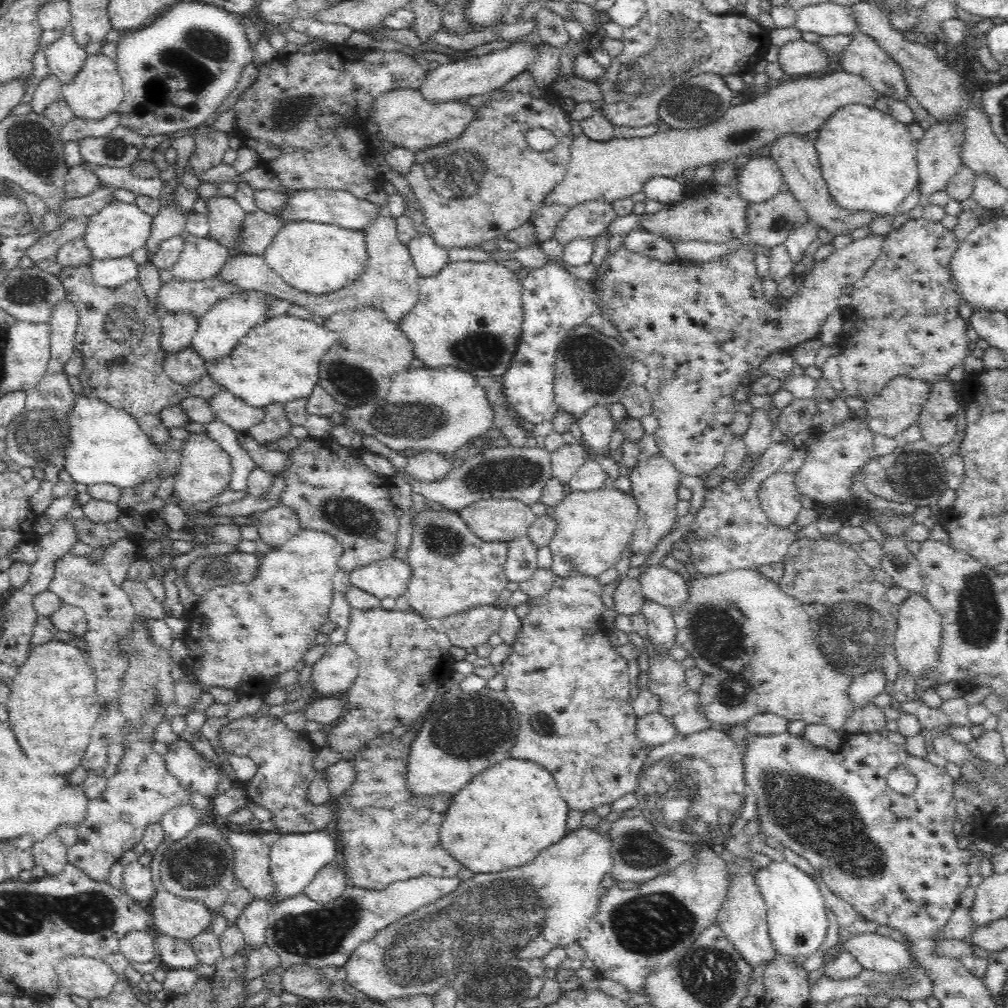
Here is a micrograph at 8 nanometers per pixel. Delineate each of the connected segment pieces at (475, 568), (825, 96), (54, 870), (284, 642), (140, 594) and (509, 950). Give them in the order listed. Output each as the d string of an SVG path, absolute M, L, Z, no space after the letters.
M447 510L417 511L412 529L413 538L407 554L412 576L405 595L418 615L444 618L476 605L492 604L500 598L500 592L506 589L509 581L505 573L508 541L485 542L468 529L461 516Z
M832 69L829 74L815 78L791 78L781 82L773 83L768 92L757 97L753 101L741 105L732 106L720 120L700 128L670 128L665 132L658 131L654 135L646 137L625 138L616 135L607 141L592 140L584 134L575 137L570 147L570 162L566 176L555 186L555 188L544 198L543 205L563 204L568 208L590 201L610 202L628 199L633 194L643 192L644 184L657 176L674 178L682 175L682 170L688 168L696 169L706 164L712 165L716 162L735 160L740 154L755 155L758 148L766 144L774 144L784 134L808 134L821 126L838 109L848 104L864 104L872 107L874 101L883 94L876 92L870 83L860 75L853 75L844 70Z
M56 831L50 832L44 840L35 840L32 852L35 864L42 867L49 876L59 876L59 874L64 871L66 863L68 862L68 849L66 849Z
M301 529L283 546L259 558L259 569L252 580L238 581L224 586L211 588L201 595L201 601L188 610L186 620L190 628L183 641L189 654L186 662L194 662L190 668L201 684L207 688L258 688L272 676L294 669L304 654L316 645L314 638L322 632L328 620L333 602L333 576L338 572L338 560L343 547L332 536L324 532Z
M126 579L122 582L121 589L130 597L138 615L156 620L164 619L167 616L162 608L162 603L150 593L144 581Z
M580 825L567 832L560 842L541 850L532 864L498 874L476 874L444 900L428 904L408 918L400 918L378 930L372 940L358 946L350 956L345 966L347 981L368 998L383 1002L419 994L433 996L458 976L460 968L481 968L490 964L490 958L498 962L506 962L506 956L543 960L550 950L577 942L580 932L586 929L597 912L597 889L605 874L611 872L612 864L609 833L600 834L597 829Z

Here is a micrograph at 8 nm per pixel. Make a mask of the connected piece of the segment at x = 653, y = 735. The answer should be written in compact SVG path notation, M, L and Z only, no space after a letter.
M658 711L641 716L636 723L636 734L648 745L658 746L676 736L675 726Z

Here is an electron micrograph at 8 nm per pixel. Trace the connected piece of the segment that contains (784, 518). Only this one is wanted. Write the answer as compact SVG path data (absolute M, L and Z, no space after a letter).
M780 470L764 480L758 490L759 503L767 519L778 528L787 529L802 510L798 501L801 492L795 485L796 474Z

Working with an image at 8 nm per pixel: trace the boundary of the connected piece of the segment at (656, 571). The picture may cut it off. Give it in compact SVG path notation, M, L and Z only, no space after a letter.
M664 565L646 567L638 581L647 600L670 609L684 604L690 598L684 577Z

